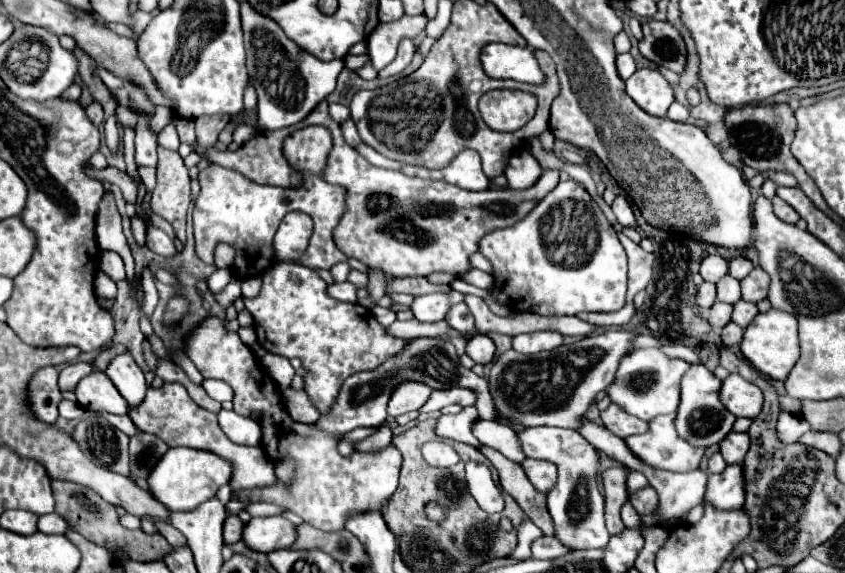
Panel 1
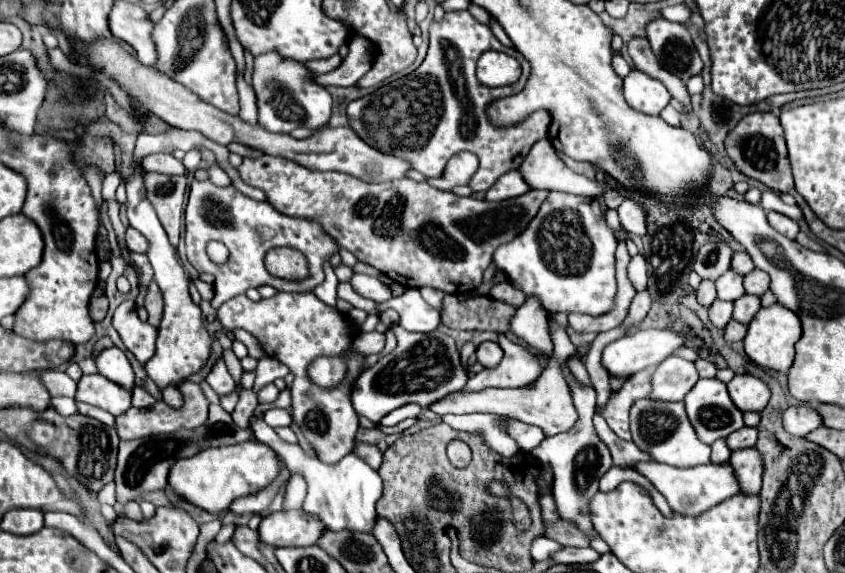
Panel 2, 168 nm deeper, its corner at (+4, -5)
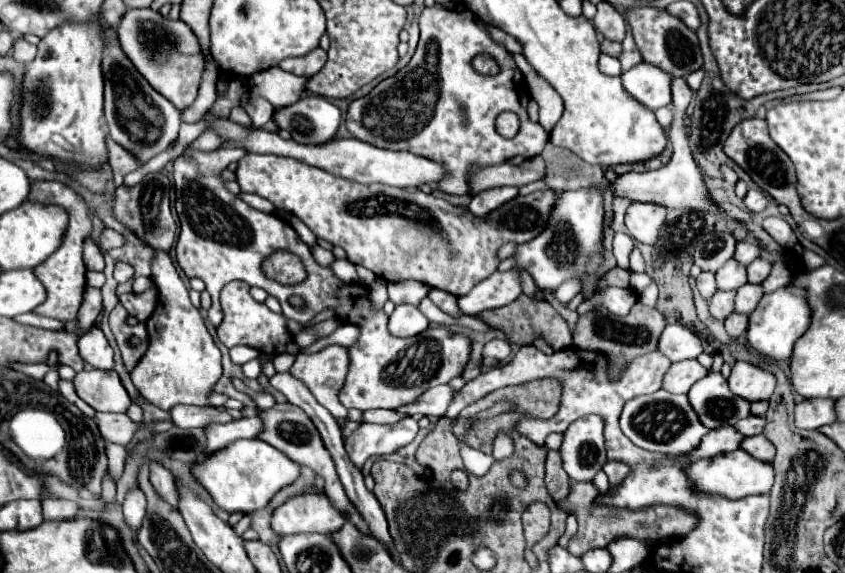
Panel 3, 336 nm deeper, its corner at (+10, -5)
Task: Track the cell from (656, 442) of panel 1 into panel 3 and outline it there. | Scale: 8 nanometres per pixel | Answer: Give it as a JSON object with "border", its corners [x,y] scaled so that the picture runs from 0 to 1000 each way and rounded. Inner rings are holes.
{"border":[[[780,679],[773,689],[751,693],[737,710],[735,752],[740,756],[740,763],[747,766],[747,773],[751,773],[763,787],[787,791],[787,794],[808,794],[820,787],[839,749],[830,742],[822,717],[815,710],[813,689],[796,689]]]}

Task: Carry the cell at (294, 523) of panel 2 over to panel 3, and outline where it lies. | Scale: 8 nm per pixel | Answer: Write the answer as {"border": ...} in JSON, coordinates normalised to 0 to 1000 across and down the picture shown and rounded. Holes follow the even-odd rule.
{"border":[[[363,860],[344,867],[340,878],[328,885],[321,902],[321,923],[328,934],[344,930],[394,930],[411,906],[394,888],[382,860]]]}

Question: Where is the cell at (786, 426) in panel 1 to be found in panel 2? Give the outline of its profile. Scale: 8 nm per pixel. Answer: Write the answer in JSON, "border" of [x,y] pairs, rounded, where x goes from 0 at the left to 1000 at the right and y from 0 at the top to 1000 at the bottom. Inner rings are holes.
{"border":[[[943,707],[934,710],[927,724],[927,745],[943,763],[953,763],[955,756],[964,752],[974,738],[972,724],[960,707]]]}

